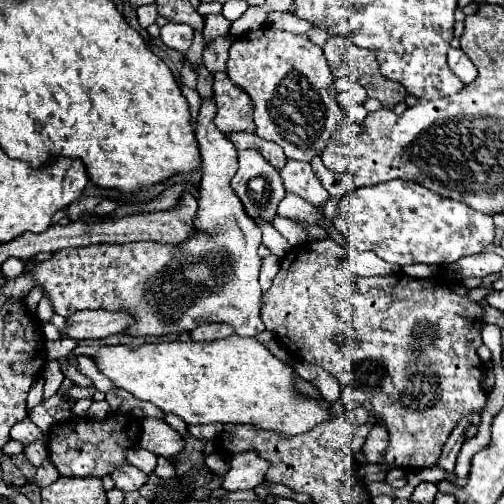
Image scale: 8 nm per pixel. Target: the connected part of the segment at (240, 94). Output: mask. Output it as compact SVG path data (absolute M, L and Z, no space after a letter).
M218 71L212 77L214 101L218 105L216 127L226 135L232 131L254 133L256 125L252 123L252 101L248 95L228 79L226 71Z

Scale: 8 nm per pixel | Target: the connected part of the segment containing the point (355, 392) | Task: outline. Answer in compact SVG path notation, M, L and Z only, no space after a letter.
M346 387L342 389L342 403L344 403L344 409L352 409L356 405L360 405L360 401L368 401L368 395L364 395L364 391L360 389L354 389L354 387Z

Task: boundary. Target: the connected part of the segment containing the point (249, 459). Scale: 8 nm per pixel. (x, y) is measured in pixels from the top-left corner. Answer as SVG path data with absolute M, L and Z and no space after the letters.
M254 451L232 455L230 469L224 475L222 489L238 491L238 489L254 489L264 481L264 473L268 471L270 463L260 459Z

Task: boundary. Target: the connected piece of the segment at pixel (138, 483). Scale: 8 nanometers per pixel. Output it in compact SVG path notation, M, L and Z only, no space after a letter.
M120 465L110 477L120 491L138 491L148 481L148 475L134 465Z

